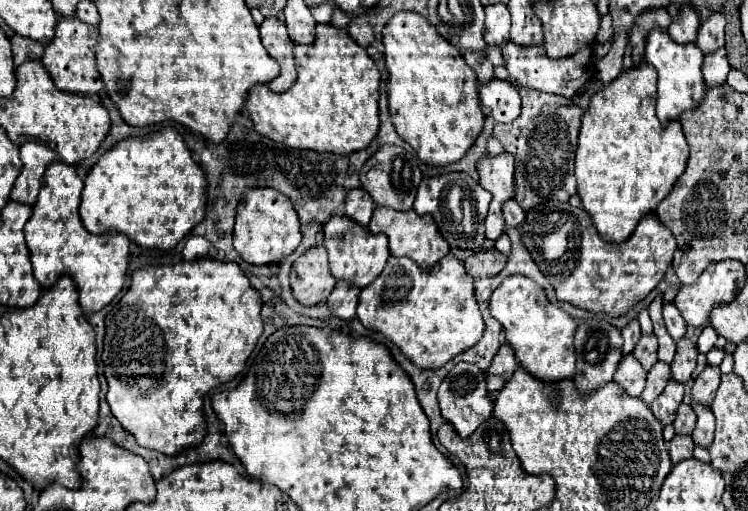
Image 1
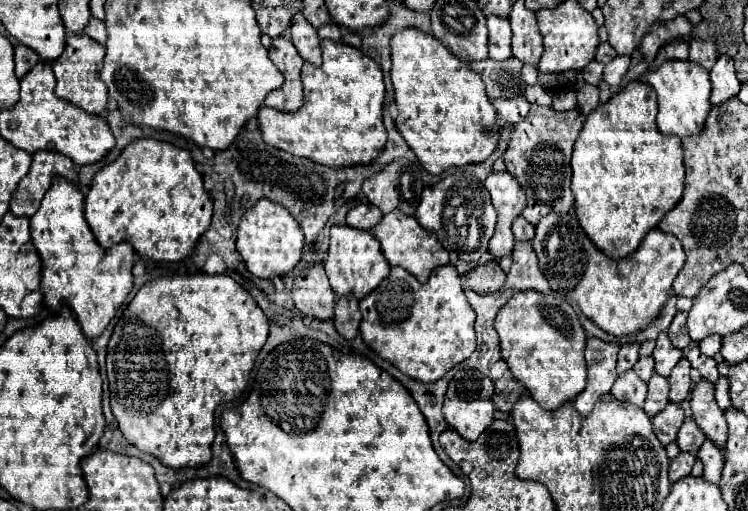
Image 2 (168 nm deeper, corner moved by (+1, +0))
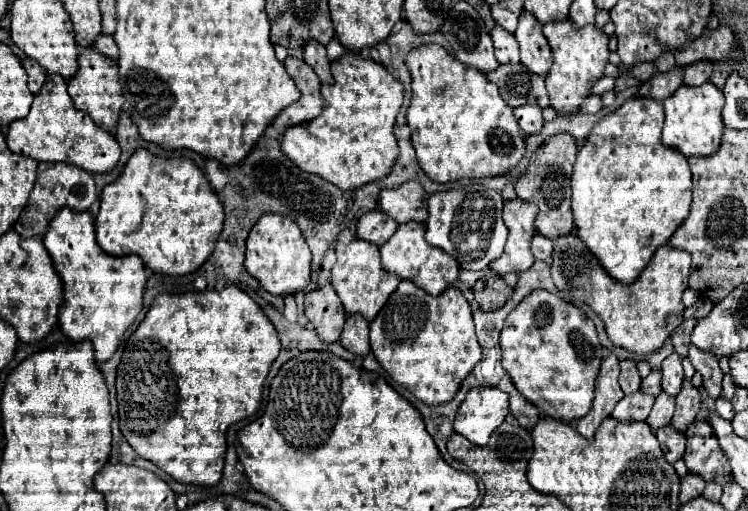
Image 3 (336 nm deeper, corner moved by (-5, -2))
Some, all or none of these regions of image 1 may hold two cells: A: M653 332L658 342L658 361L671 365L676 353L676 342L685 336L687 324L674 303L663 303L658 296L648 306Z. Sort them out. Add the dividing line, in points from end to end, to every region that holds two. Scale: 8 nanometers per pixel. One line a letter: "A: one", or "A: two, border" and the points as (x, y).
A: two, border (663, 303), (661, 313), (664, 325), (666, 331), (675, 342)

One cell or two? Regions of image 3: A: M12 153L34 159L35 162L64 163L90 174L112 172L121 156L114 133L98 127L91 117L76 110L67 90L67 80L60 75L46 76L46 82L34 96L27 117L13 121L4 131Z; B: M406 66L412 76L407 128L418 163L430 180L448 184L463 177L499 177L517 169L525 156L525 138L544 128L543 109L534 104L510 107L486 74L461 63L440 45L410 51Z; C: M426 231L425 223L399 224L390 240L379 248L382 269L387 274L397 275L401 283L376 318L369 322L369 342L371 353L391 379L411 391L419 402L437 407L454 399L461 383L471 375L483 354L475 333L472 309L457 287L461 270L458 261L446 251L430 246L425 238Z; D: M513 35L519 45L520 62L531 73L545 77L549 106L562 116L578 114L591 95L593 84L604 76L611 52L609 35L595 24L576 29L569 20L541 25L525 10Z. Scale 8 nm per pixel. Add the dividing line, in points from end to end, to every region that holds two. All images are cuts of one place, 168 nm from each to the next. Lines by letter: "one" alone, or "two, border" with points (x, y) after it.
A: one
B: two, border (513, 108), (515, 121), (519, 126), (521, 134), (525, 137)
C: two, border (401, 280), (410, 280), (432, 295), (437, 295), (450, 286), (456, 286)
D: two, border (543, 25), (542, 32), (549, 45), (553, 59), (545, 76)

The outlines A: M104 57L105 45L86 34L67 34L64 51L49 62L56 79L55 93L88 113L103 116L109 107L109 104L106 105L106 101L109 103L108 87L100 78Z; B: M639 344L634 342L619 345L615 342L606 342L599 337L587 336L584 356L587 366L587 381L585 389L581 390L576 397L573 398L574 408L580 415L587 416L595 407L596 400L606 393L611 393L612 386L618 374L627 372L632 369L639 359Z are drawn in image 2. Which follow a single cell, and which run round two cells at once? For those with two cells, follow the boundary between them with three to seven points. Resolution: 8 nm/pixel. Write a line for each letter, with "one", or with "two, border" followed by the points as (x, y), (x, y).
A: one
B: two, border (621, 346), (616, 357), (616, 370), (619, 373)

